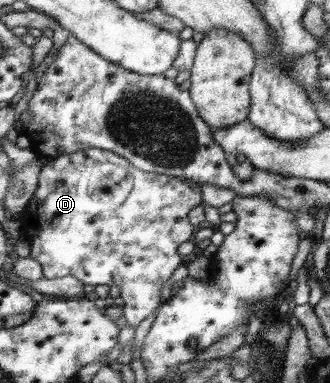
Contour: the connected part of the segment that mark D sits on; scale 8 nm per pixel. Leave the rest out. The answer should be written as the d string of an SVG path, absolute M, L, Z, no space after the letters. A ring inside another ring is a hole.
M86 148L74 152L72 154L64 154L62 156L50 159L46 166L42 166L40 176L38 176L38 186L28 203L28 206L21 213L21 238L30 244L30 257L37 260L42 267L43 275L46 278L56 278L60 276L75 276L80 282L100 286L107 284L108 286L119 286L121 297L124 300L124 306L121 308L126 324L136 328L146 318L152 316L152 313L158 311L160 306L160 290L162 284L174 274L176 268L182 264L182 256L179 253L179 246L183 242L188 242L192 236L195 236L194 226L188 220L189 214L193 209L202 204L202 187L194 182L188 182L184 178L168 176L166 174L155 174L152 172L144 172L139 170L123 155L116 154L115 151L102 150L100 148Z

